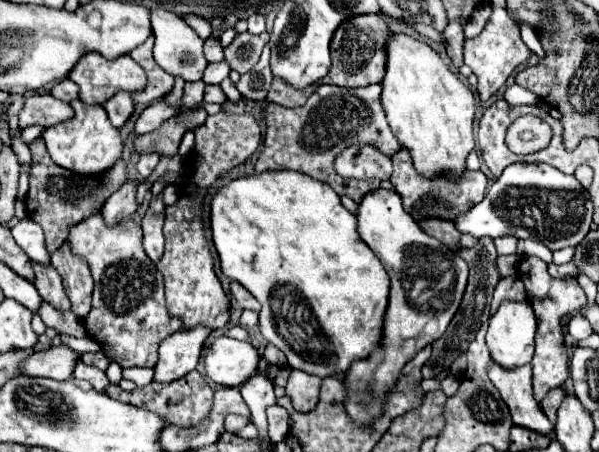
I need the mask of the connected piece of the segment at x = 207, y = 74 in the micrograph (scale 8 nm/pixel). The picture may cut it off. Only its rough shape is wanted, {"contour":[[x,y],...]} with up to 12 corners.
{"contour":[[210,63],[202,81],[220,85],[230,73],[228,63]]}

